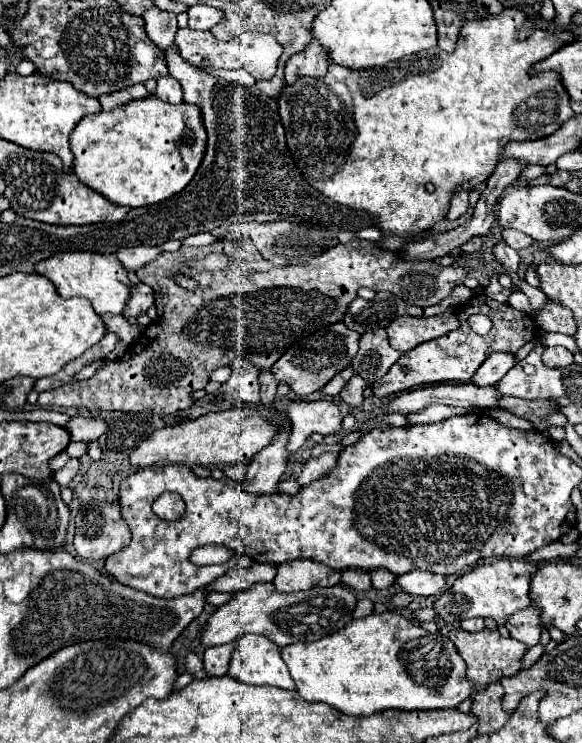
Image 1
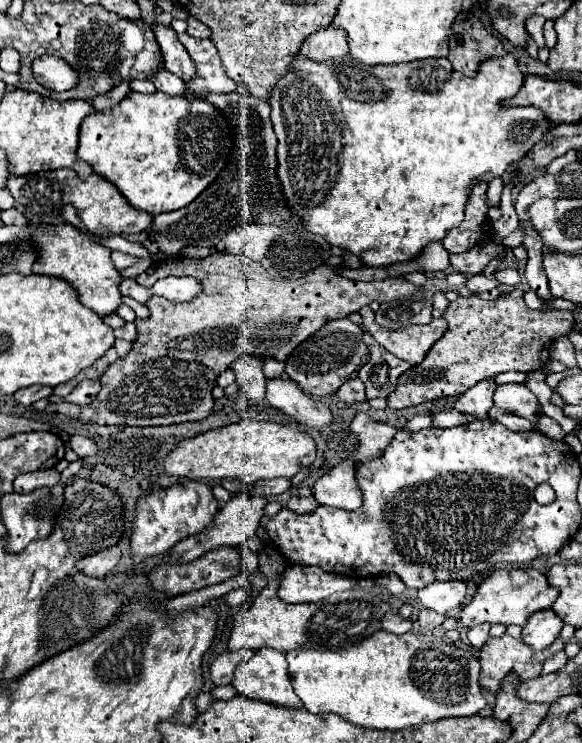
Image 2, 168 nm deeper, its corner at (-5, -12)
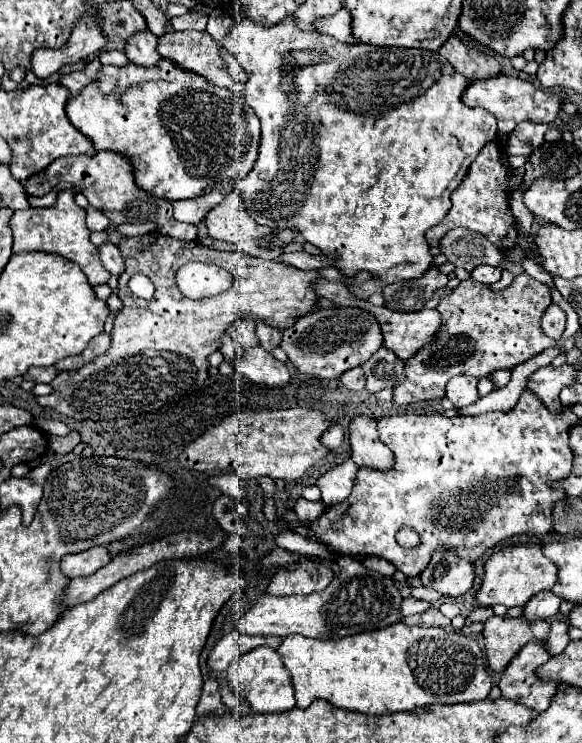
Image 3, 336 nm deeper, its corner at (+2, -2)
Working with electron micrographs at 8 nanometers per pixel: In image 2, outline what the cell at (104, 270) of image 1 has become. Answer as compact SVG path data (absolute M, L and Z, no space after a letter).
M40 224L38 230L32 234L32 242L36 244L36 248L40 248L40 256L36 258L32 272L68 280L78 290L80 302L92 308L100 316L106 316L118 310L120 298L122 298L118 286L122 276L110 260L110 248L104 248L92 242L86 234L82 234L72 224L56 224L56 226Z

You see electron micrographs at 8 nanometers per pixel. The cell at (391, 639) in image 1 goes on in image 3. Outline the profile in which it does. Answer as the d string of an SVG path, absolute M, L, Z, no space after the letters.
M403 622L361 632L339 640L315 640L305 636L285 636L277 648L285 668L291 674L295 700L299 708L307 708L313 700L327 700L337 708L371 716L407 712L429 704L459 704L485 700L491 690L491 676L485 670L485 654L481 646L453 628L421 628Z

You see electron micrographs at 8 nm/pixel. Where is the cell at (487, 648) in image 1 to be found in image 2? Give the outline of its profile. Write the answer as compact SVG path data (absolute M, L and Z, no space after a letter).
M504 634L500 638L488 638L478 660L482 664L480 686L490 692L498 692L500 682L510 672L516 672L522 680L536 678L542 672L546 658L542 652L528 648L522 640Z

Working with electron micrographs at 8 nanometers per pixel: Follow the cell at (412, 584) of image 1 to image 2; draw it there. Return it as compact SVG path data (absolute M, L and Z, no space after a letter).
M448 580L448 582L434 582L426 588L418 590L418 600L422 606L446 614L454 608L460 608L466 600L466 582L462 580Z

